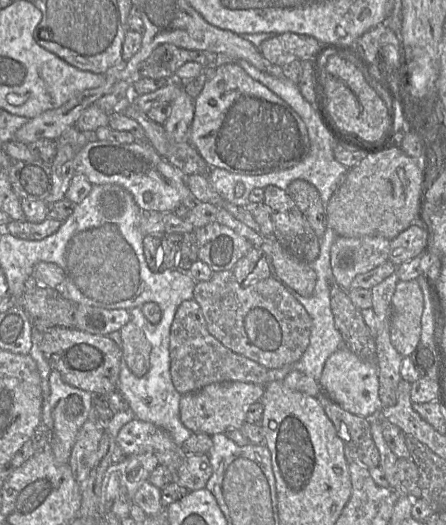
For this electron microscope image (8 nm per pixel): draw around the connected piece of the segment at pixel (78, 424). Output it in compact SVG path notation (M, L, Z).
M57 370L51 371L49 385L54 420L50 449L59 463L66 464L93 406L92 396L87 391L65 383Z

